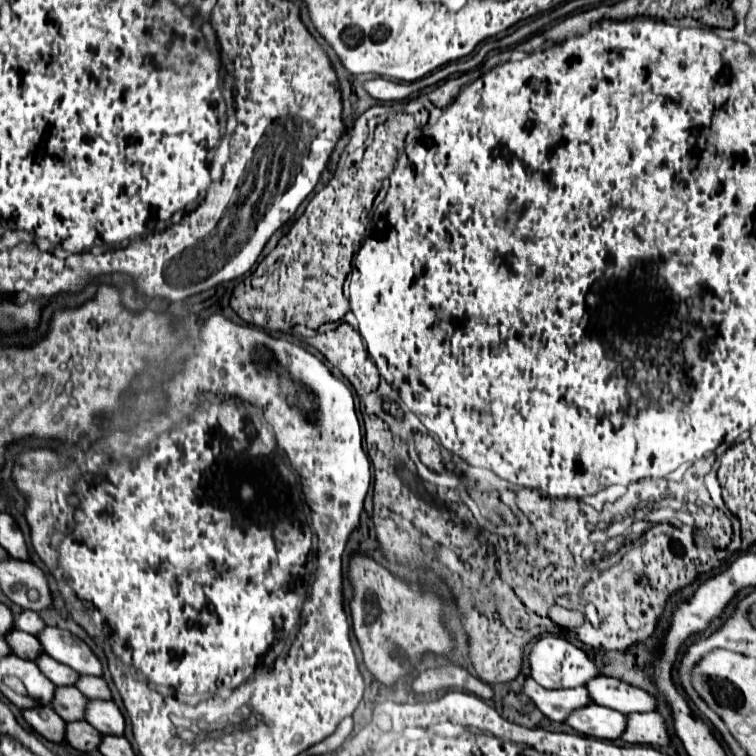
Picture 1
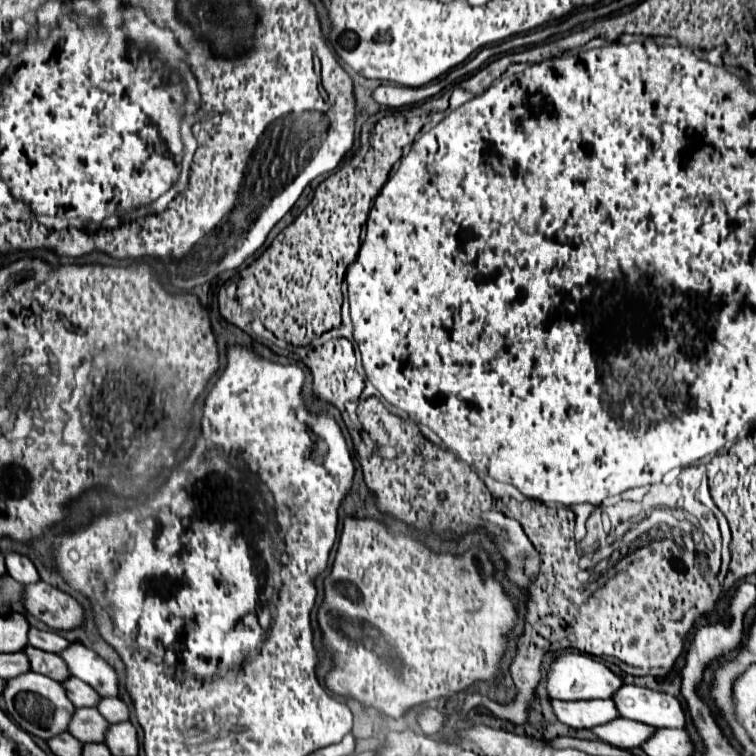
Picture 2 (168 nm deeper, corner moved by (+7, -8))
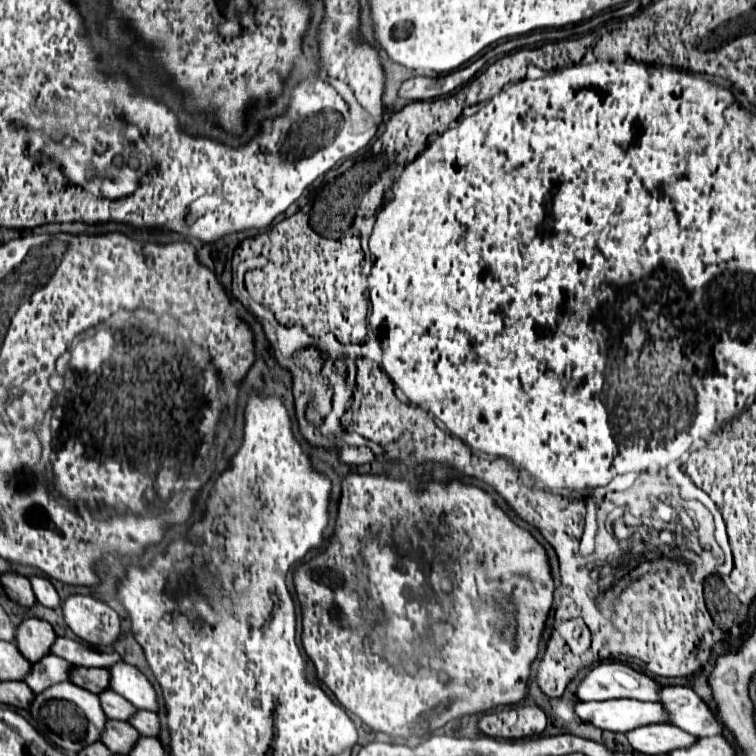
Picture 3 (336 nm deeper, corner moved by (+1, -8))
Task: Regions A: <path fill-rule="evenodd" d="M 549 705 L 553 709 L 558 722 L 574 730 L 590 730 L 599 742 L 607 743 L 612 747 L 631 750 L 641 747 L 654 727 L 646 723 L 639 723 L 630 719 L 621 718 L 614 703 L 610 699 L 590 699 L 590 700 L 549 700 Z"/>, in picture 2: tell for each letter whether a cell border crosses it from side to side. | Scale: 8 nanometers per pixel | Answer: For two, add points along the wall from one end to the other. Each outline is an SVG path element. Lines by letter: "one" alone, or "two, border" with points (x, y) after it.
A: two, border (619, 717), (617, 716), (606, 722), (596, 724), (590, 730)

